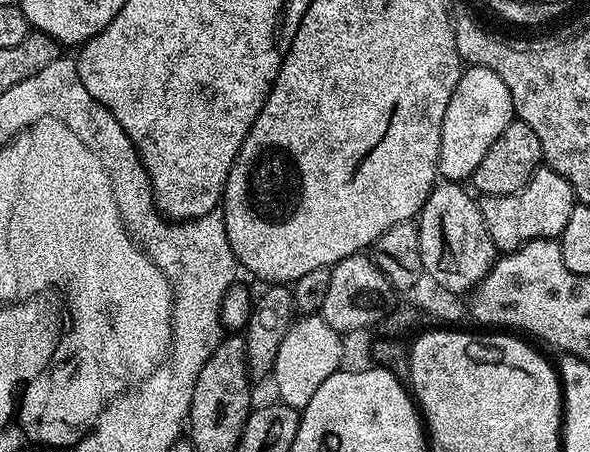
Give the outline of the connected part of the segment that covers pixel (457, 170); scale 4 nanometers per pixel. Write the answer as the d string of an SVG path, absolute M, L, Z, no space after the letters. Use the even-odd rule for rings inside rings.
M479 65L463 68L460 83L456 83L452 99L448 99L448 111L444 111L438 156L439 174L450 183L465 182L465 177L466 180L473 178L476 167L480 167L480 159L488 155L488 147L500 139L504 127L508 127L515 117L512 95L508 95L508 87L504 79L496 75L496 71L488 71L488 67Z

